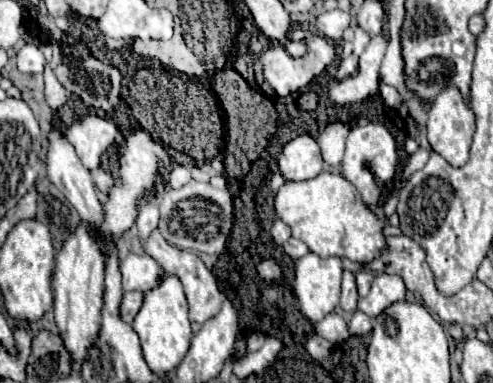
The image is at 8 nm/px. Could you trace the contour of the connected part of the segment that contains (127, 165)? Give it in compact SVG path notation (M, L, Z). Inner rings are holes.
M139 130L139 132L133 132L129 138L127 138L127 144L125 144L125 152L121 154L119 158L119 184L115 184L115 188L109 192L107 196L107 202L103 204L103 212L105 212L105 222L101 226L103 232L115 236L115 234L123 234L127 232L135 218L137 218L137 210L135 210L135 204L141 196L145 196L155 180L157 180L157 172L159 172L159 166L163 164L163 158L165 158L165 146L157 140L153 140L147 132Z

